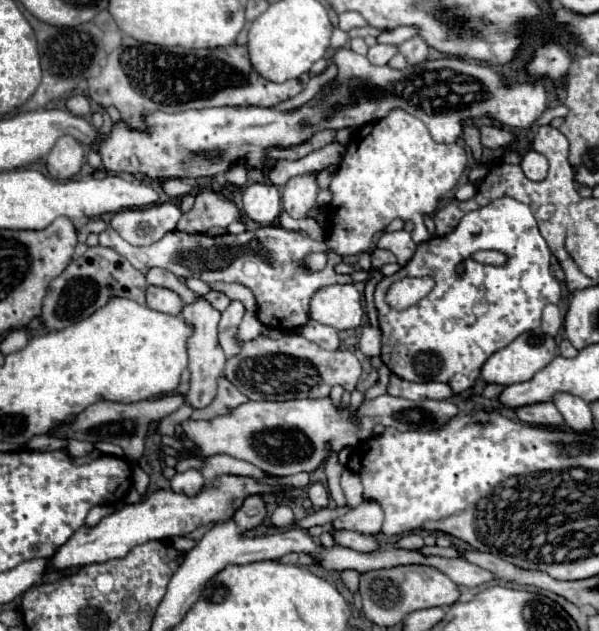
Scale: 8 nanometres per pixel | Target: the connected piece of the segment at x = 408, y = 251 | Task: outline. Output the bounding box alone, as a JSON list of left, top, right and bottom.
[377,231,415,265]

